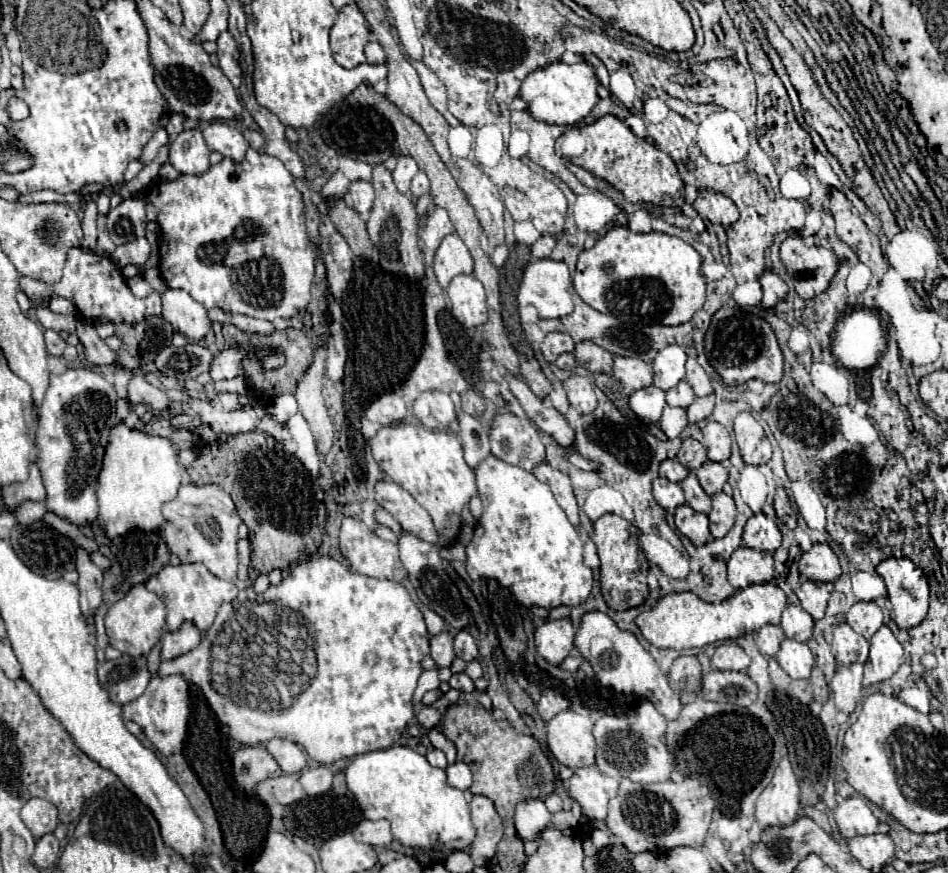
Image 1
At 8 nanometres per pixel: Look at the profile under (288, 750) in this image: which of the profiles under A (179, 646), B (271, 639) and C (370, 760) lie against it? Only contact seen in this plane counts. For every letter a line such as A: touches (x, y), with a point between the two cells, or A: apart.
A: apart
B: touches (292, 742)
C: apart

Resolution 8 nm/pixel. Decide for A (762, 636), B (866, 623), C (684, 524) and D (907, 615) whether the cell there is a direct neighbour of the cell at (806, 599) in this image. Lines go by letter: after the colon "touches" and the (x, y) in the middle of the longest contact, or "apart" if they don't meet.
A: apart
B: apart
C: apart
D: apart

